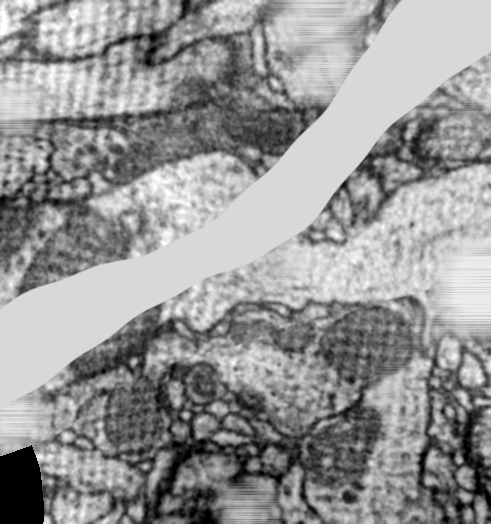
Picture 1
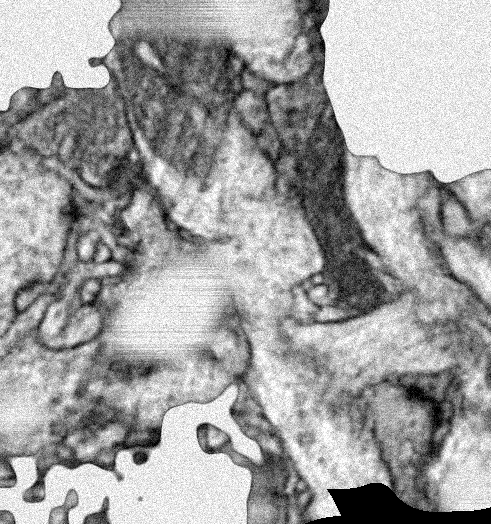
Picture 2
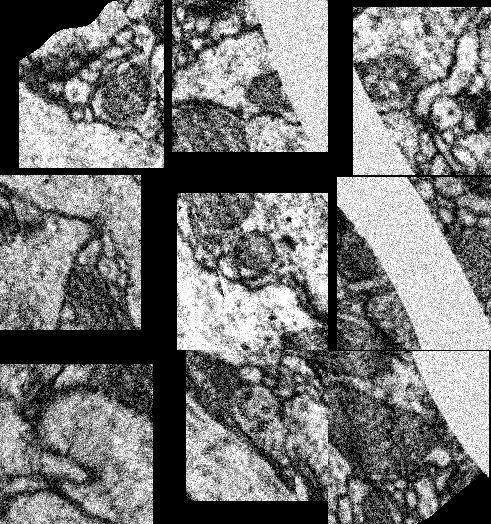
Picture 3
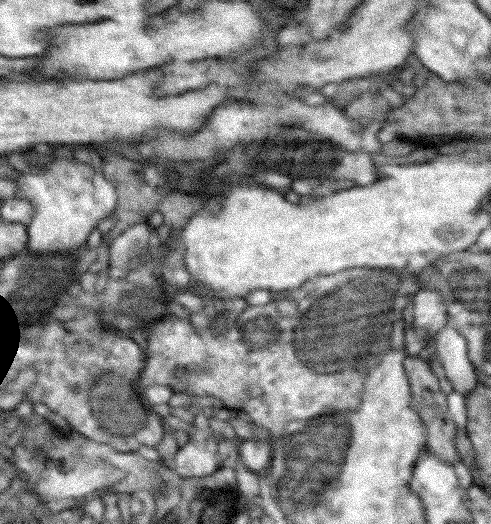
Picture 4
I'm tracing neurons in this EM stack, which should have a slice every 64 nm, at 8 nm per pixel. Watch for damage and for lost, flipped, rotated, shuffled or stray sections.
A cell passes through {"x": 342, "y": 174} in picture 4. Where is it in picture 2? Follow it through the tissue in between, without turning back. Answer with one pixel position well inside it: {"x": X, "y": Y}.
{"x": 332, "y": 313}

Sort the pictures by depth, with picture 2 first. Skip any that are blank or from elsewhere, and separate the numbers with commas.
2, 3, 1, 4

